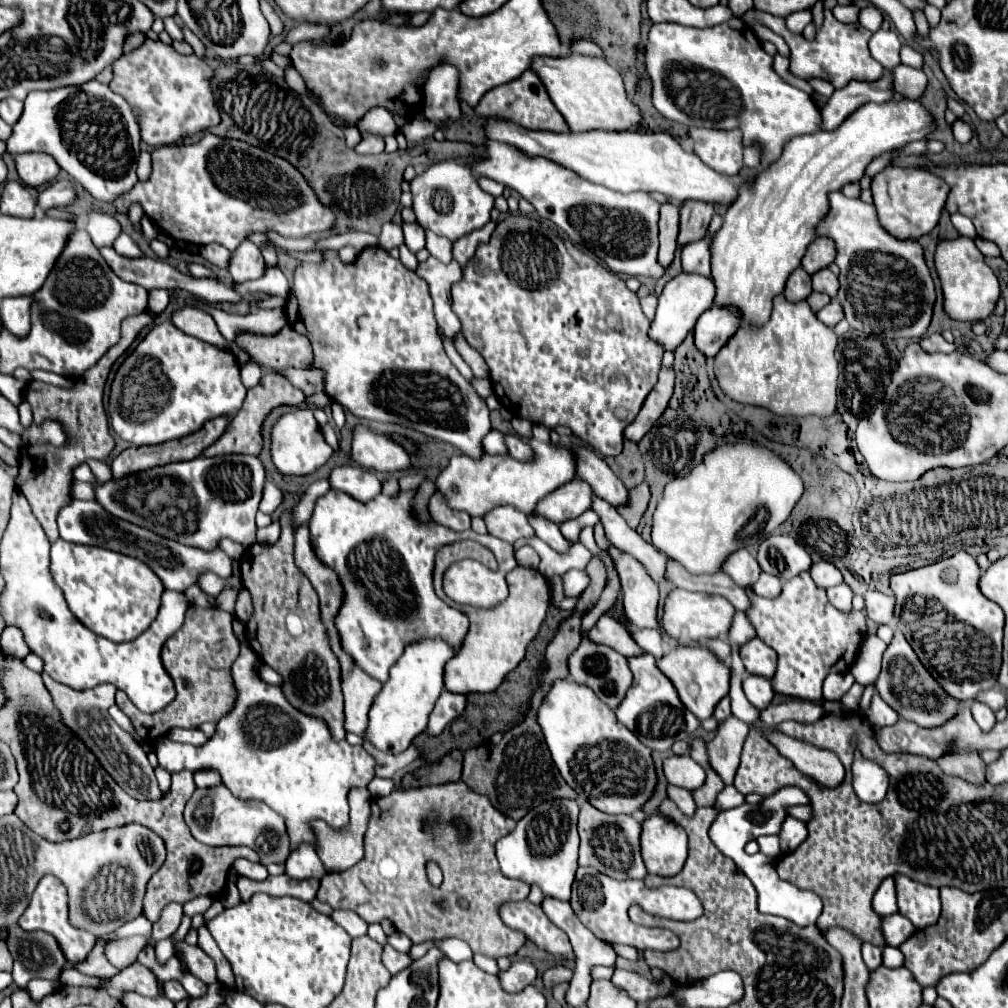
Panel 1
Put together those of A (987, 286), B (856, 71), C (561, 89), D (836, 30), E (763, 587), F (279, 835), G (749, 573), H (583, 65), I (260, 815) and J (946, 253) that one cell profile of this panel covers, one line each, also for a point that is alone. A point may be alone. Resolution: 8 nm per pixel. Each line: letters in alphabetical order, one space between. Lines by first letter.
A J
B D
C H
E
F I
G

